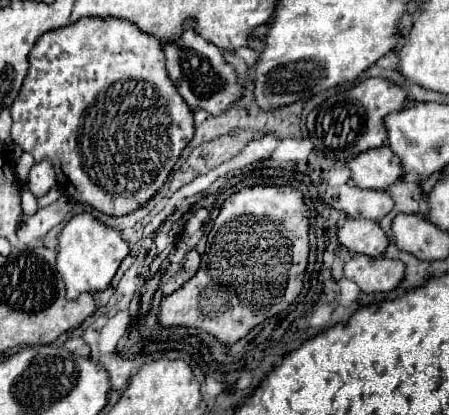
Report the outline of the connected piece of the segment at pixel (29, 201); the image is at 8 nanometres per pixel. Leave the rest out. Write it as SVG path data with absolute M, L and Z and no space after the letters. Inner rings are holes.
M27 184L21 186L21 196L23 196L23 212L33 214L37 210L37 204L35 204L35 196L27 190Z

